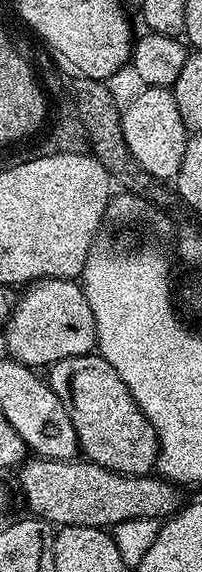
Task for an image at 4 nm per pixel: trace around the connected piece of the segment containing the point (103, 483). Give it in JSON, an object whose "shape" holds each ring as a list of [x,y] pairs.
{"shape":[[[31,459],[18,470],[19,485],[27,496],[27,505],[36,518],[43,518],[55,527],[65,525],[84,525],[107,529],[114,527],[125,519],[141,519],[154,517],[166,519],[184,504],[180,486],[158,476],[126,477],[124,473],[114,473],[105,467],[95,465],[86,459],[72,459],[70,461],[49,461],[46,459]]]}

